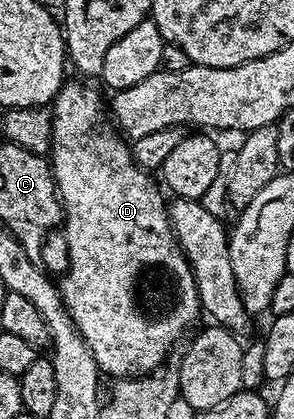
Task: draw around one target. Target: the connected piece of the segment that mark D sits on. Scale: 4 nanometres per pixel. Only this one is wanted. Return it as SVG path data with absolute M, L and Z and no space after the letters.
M65 82L50 107L50 162L64 209L62 232L68 246L68 272L64 280L59 280L60 296L105 376L147 375L167 360L168 350L191 329L196 318L201 318L200 293L192 267L172 231L161 184L157 180L156 184L143 167L136 166L125 136L111 126L104 127L105 100L103 103L99 93L84 84L87 82L76 82L80 83Z

